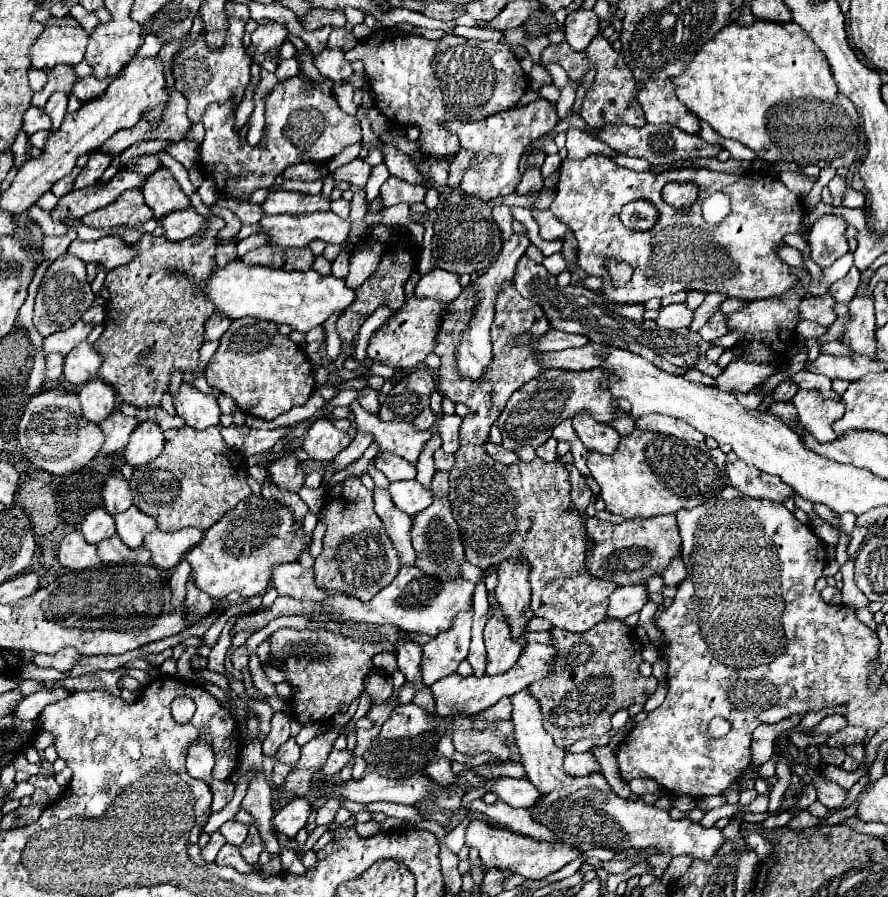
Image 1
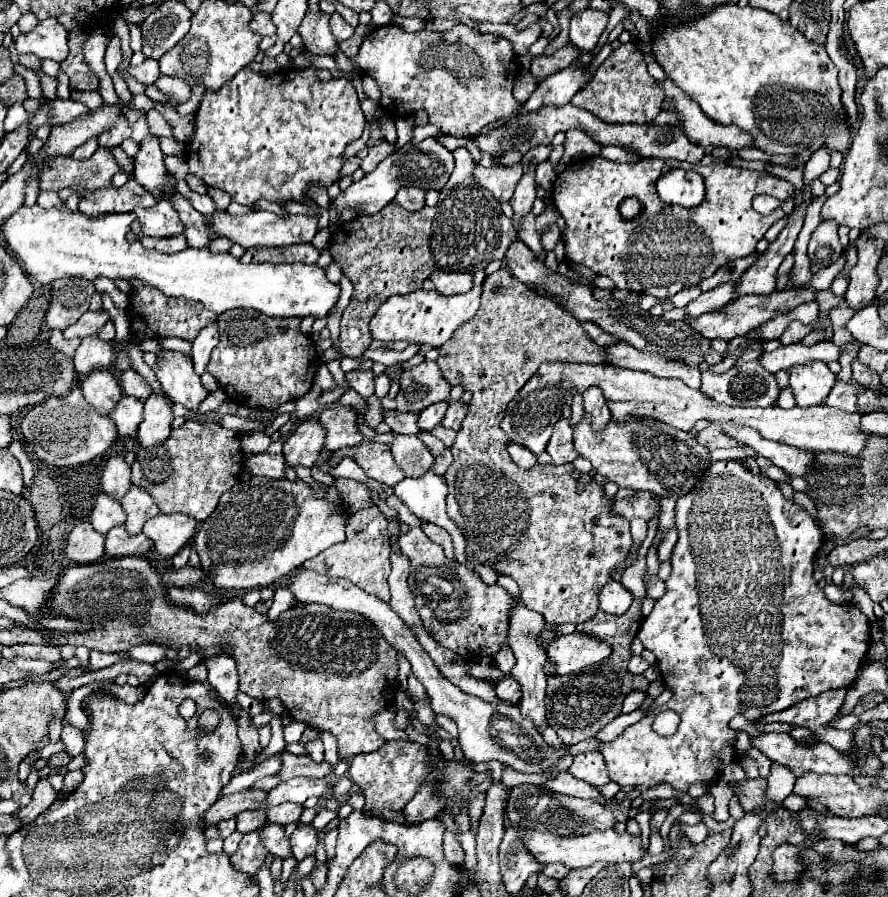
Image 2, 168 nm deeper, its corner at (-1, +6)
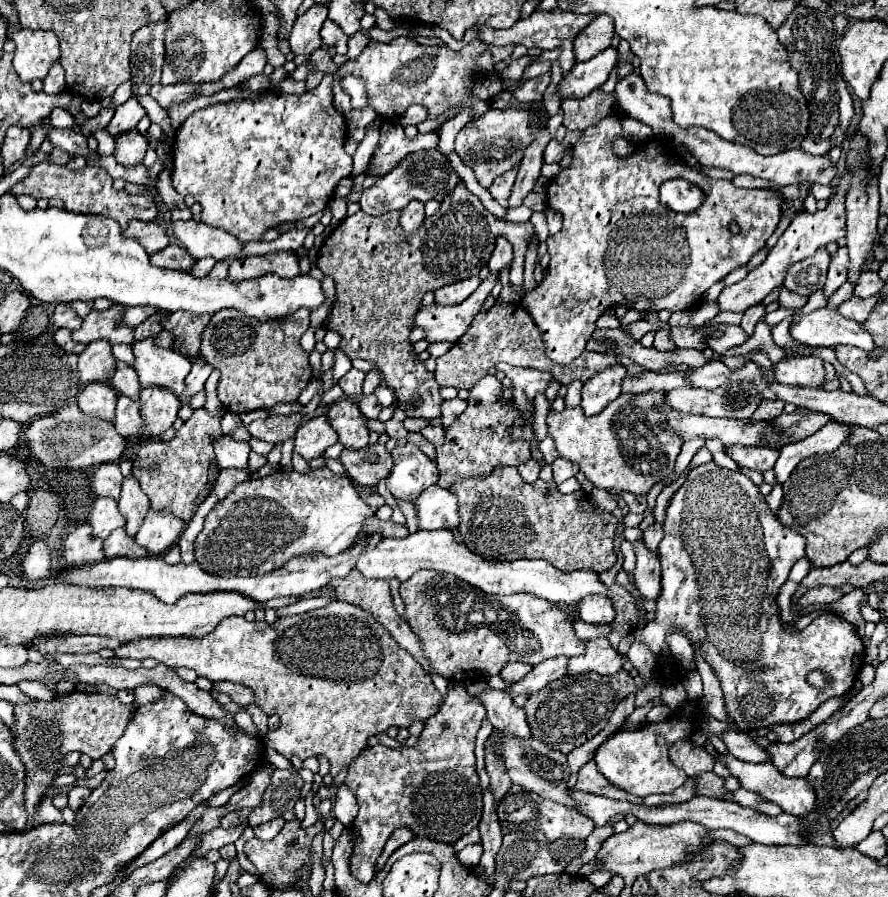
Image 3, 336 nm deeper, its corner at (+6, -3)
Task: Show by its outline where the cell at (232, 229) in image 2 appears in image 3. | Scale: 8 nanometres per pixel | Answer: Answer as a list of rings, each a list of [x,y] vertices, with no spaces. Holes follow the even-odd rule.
[[[197,220],[173,222],[171,232],[177,238],[177,242],[195,260],[205,258],[205,256],[213,256],[215,260],[223,260],[227,256],[237,254],[243,246],[233,234],[227,234],[221,228],[213,228],[203,222],[197,222]]]

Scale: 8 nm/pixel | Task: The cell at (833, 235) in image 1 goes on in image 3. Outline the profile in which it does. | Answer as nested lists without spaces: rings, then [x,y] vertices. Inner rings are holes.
[[[819,248],[815,252],[815,256],[805,258],[803,262],[797,262],[795,266],[791,266],[791,270],[785,278],[785,286],[791,292],[809,298],[813,292],[817,292],[825,286],[829,260],[831,260],[831,256],[827,254],[827,250]]]

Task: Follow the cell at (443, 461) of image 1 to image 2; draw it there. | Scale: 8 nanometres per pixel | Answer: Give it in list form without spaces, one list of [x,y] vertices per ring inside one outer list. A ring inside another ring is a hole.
[[[438,425],[438,427],[434,427],[432,431],[430,431],[434,437],[438,437],[446,447],[452,447],[452,443],[454,443],[454,439],[456,439],[456,433],[452,431],[452,429],[446,429],[446,427],[442,427],[442,425]]]

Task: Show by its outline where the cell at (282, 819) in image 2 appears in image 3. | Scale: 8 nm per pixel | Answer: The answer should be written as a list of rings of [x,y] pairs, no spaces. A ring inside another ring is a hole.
[[[275,818],[267,824],[259,824],[259,826],[255,826],[255,836],[261,840],[271,840],[279,834],[279,830],[283,828],[283,822],[285,822],[283,818]]]

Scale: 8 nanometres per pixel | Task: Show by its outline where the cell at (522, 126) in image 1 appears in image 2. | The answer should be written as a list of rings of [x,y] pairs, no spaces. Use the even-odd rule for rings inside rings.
[[[562,69],[558,73],[552,73],[546,77],[532,97],[520,107],[520,115],[532,113],[540,107],[564,107],[570,103],[570,99],[578,93],[578,89],[588,81],[584,75],[586,69]]]

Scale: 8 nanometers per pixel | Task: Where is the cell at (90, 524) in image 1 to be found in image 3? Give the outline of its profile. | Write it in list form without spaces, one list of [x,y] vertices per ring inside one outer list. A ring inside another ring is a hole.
[[[97,496],[95,502],[93,502],[93,506],[91,506],[87,524],[93,526],[93,534],[95,536],[107,538],[113,530],[125,526],[125,518],[119,514],[117,502],[113,498],[101,498],[101,496]]]

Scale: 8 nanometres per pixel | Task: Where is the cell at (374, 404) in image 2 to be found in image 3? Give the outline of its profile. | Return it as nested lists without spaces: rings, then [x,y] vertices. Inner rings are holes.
[[[361,396],[359,398],[359,410],[363,412],[363,416],[367,416],[369,420],[377,420],[379,412],[381,412],[381,404],[377,402],[377,396]]]

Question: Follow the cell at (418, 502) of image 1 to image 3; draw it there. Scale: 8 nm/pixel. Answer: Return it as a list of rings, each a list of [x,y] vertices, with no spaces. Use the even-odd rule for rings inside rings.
[[[439,486],[427,488],[417,500],[419,528],[423,530],[457,530],[459,502],[457,496]]]

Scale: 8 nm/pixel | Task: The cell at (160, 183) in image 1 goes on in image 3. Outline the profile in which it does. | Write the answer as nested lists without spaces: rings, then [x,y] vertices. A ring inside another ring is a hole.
[[[137,130],[123,132],[123,134],[115,136],[115,154],[113,156],[123,166],[141,164],[147,146],[149,146],[147,138],[143,134],[139,134]]]

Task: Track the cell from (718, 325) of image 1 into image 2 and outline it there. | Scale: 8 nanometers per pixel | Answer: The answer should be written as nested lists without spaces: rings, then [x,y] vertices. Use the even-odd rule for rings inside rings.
[[[784,289],[784,291],[772,291],[768,295],[738,297],[736,301],[728,303],[722,309],[716,309],[716,311],[700,315],[698,319],[690,321],[690,325],[694,325],[694,329],[698,329],[698,333],[702,333],[702,337],[706,337],[706,339],[720,337],[724,341],[730,341],[730,339],[734,339],[738,335],[746,335],[750,329],[754,329],[758,325],[764,325],[764,323],[772,321],[778,315],[786,315],[786,313],[794,311],[802,303],[816,301],[816,293],[818,293],[816,289]]]

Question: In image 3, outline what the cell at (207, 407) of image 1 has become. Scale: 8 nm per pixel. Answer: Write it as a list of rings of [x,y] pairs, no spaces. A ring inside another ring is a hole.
[[[153,336],[135,340],[131,348],[135,356],[133,368],[139,374],[141,386],[163,386],[177,396],[183,394],[185,376],[191,370],[191,362],[183,354],[157,346]]]

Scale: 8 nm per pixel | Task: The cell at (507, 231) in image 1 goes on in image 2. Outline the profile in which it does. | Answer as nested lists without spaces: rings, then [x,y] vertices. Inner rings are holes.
[[[476,165],[474,169],[474,181],[482,187],[486,187],[496,199],[498,203],[508,203],[514,187],[518,185],[518,179],[522,177],[522,165],[512,165],[512,167],[500,167],[500,165],[492,165],[492,167],[482,167]]]

